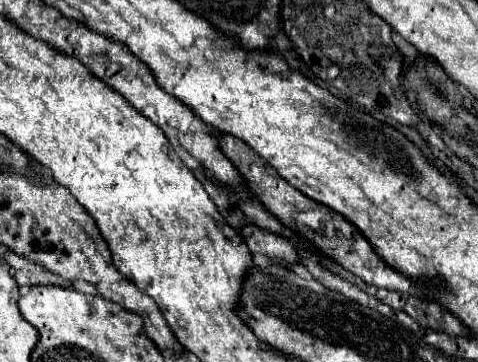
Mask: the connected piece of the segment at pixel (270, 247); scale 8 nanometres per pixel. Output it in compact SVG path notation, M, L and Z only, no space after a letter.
M247 225L241 231L241 235L245 237L245 243L251 249L251 253L263 253L267 257L279 257L289 263L297 263L295 247L289 241L285 241L281 235L275 235L257 225Z

